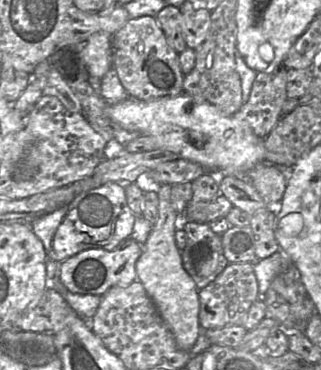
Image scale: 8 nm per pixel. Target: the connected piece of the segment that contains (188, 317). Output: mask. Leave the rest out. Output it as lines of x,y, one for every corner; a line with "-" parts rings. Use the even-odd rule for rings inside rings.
158,184
158,218
147,241
142,245
142,253
136,262
136,273
137,280
143,285
160,316
172,331
177,346
190,352
200,333
199,290
184,269
181,251
175,243
177,212
171,203
171,185
173,184

